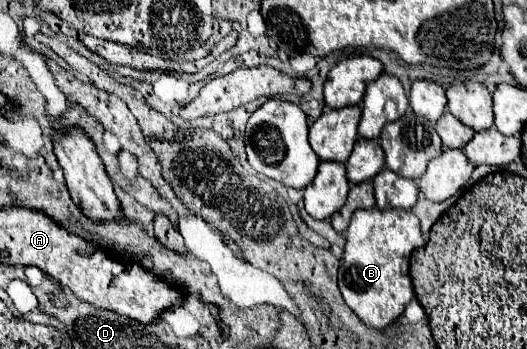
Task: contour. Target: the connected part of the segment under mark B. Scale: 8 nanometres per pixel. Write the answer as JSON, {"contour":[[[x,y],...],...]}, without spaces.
{"contour":[[[356,210],[346,230],[346,246],[338,270],[338,286],[344,302],[368,326],[384,330],[402,316],[408,302],[414,298],[412,280],[408,274],[410,254],[424,246],[418,218],[408,210]]]}

